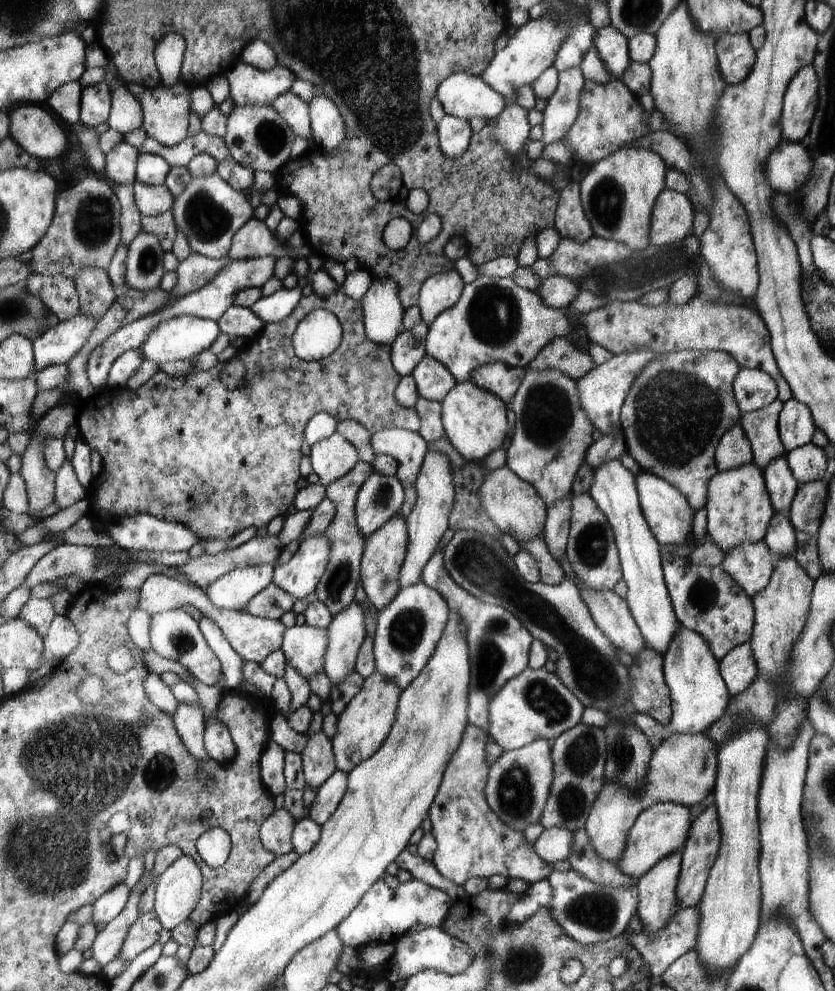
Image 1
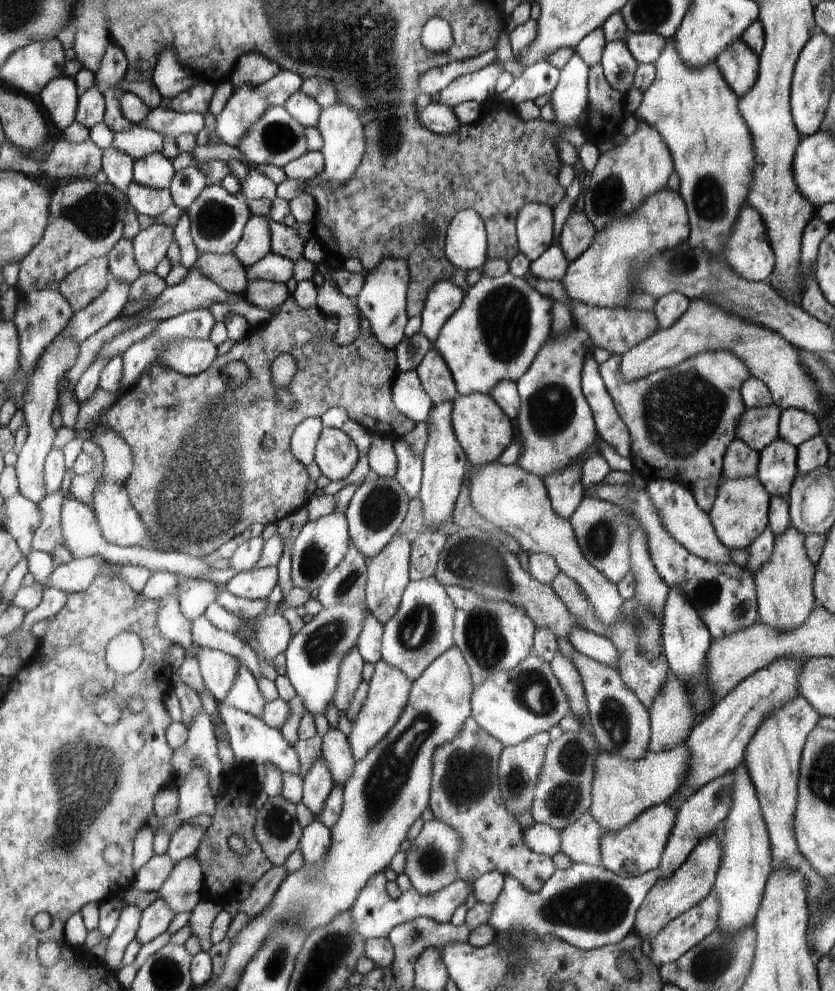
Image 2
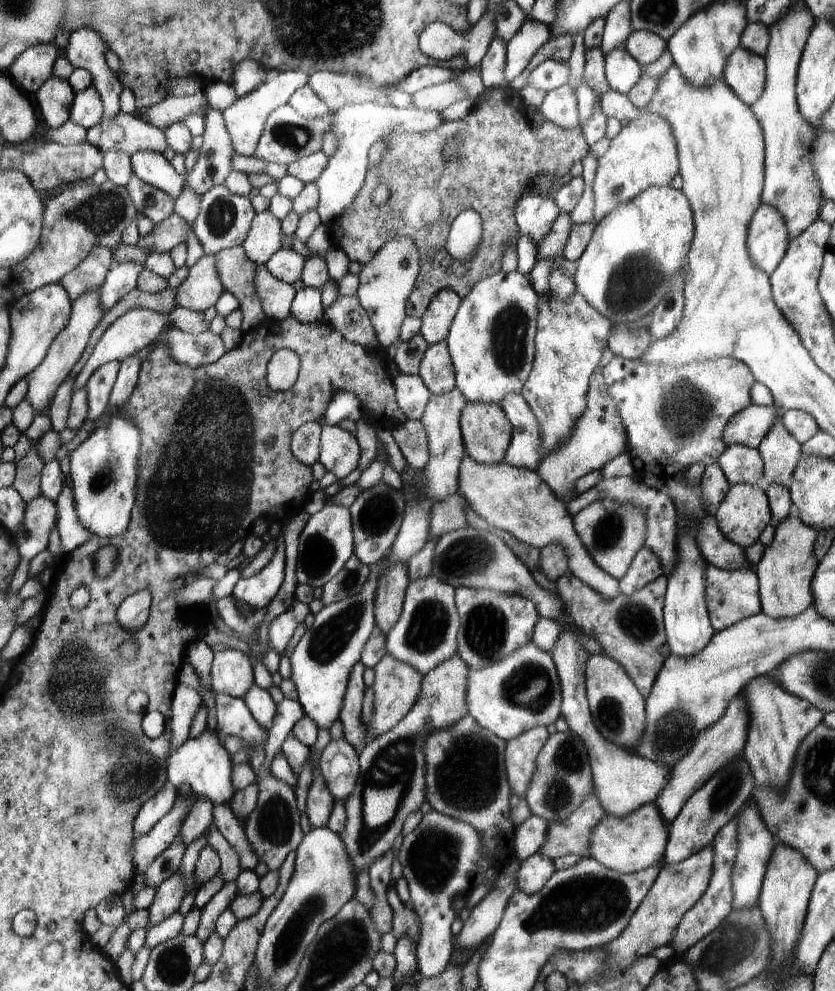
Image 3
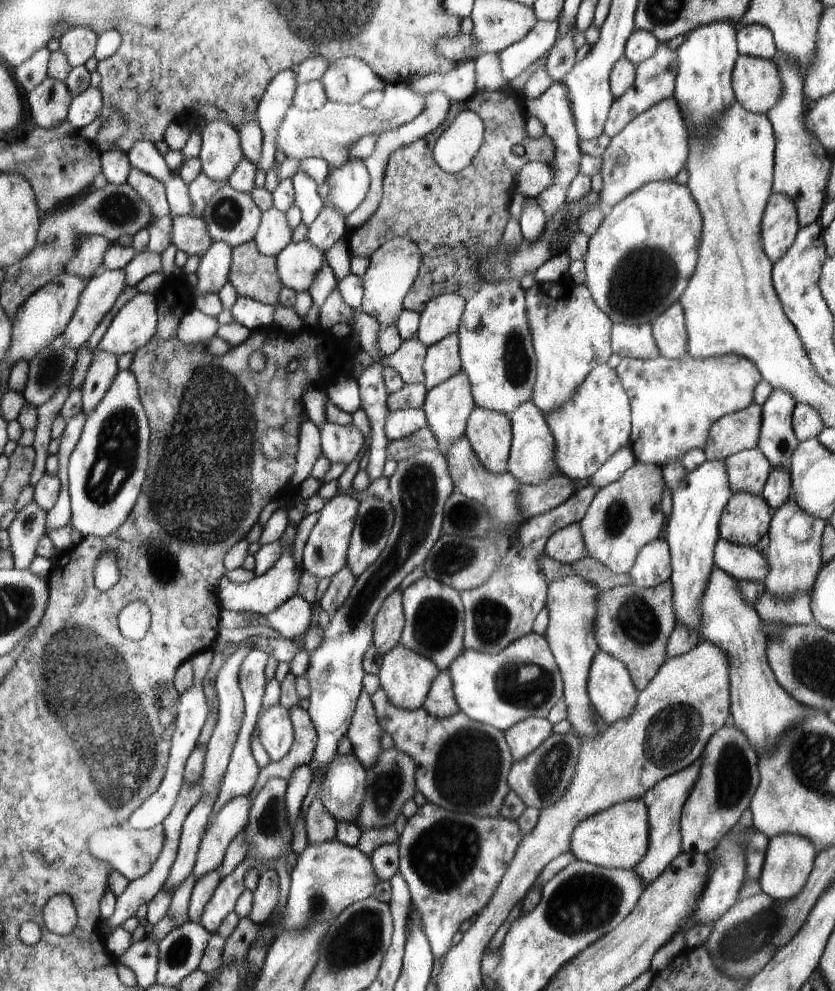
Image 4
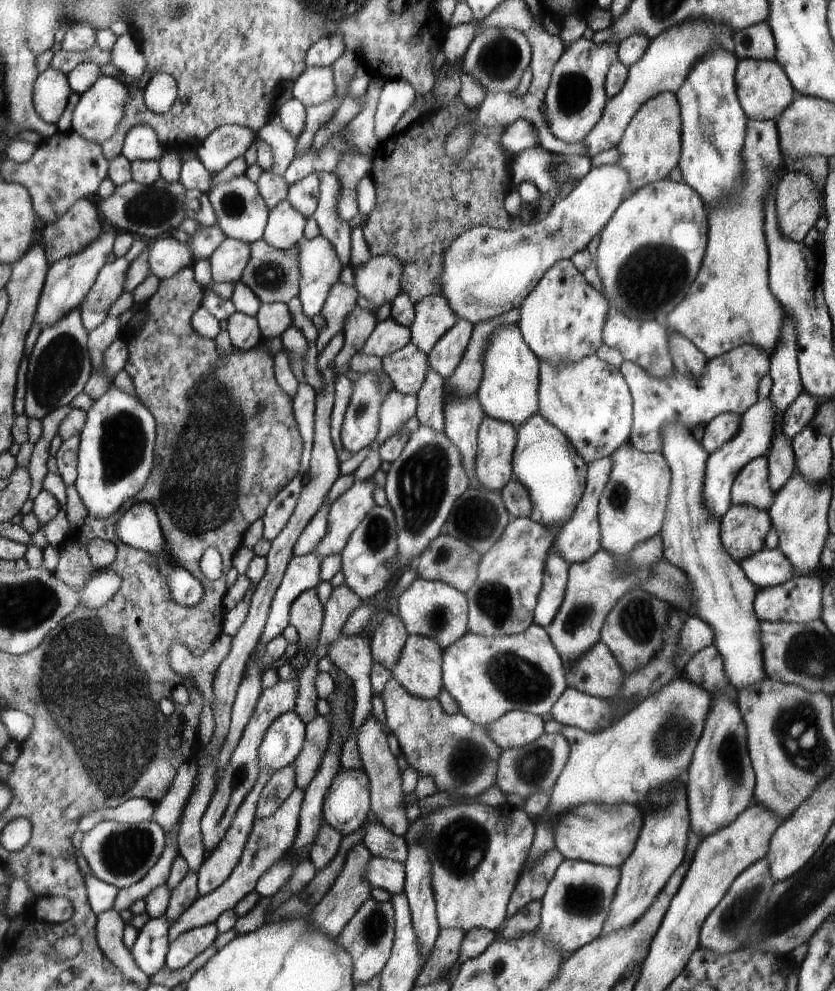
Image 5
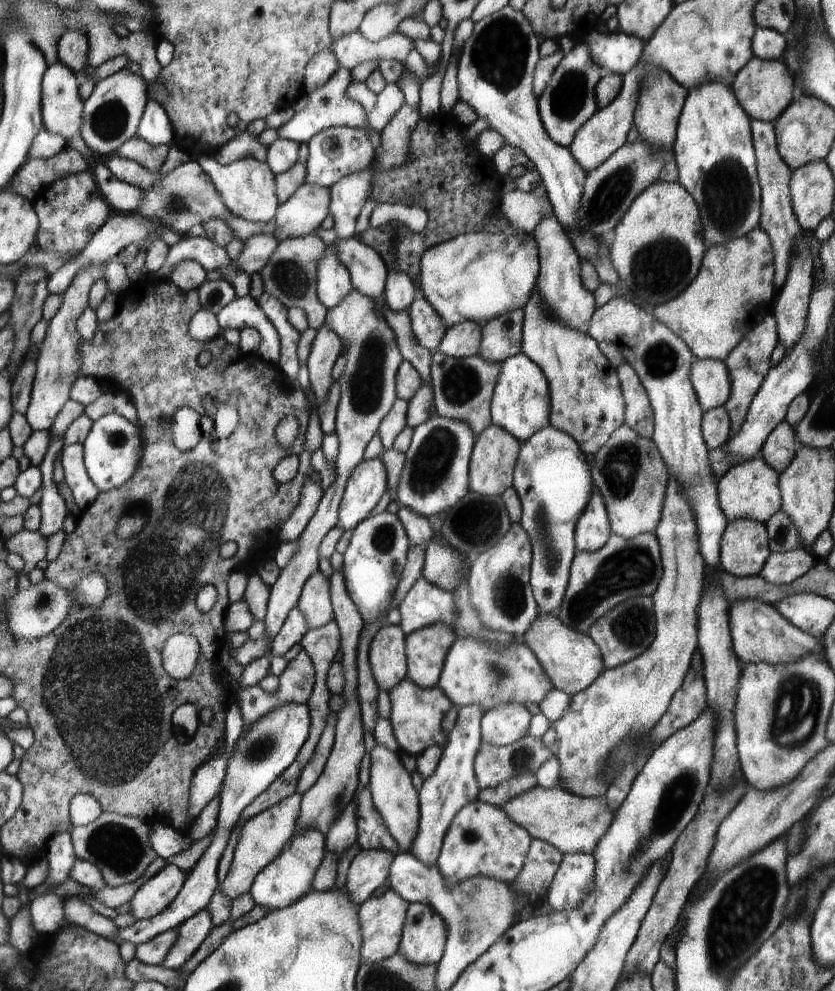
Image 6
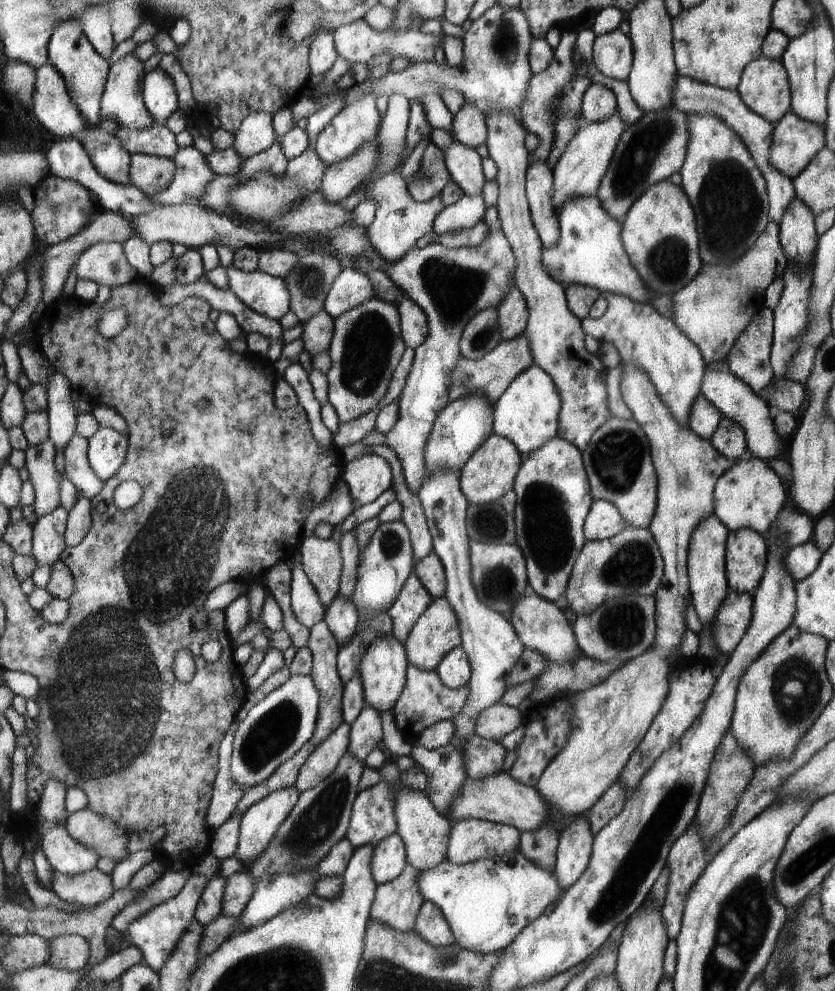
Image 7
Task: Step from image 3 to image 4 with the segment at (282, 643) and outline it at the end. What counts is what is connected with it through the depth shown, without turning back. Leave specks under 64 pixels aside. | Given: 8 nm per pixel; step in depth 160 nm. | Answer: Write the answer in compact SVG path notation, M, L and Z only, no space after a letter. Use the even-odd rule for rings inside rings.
M295 595L286 600L277 610L270 612L266 619L272 628L284 639L292 639L303 633L312 622L313 606L302 596Z

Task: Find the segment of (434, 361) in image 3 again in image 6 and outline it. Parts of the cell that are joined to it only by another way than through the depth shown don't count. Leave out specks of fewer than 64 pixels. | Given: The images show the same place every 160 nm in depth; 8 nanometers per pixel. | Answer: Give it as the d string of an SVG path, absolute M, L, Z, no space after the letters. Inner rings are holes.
M462 321L446 330L439 349L451 357L474 357L479 352L483 338L483 324Z

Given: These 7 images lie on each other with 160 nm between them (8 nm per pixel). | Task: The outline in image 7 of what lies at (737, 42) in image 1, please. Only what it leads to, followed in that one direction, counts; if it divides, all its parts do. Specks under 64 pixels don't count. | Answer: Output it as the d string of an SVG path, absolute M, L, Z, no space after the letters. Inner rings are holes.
M764 56L748 64L737 91L742 102L773 127L790 110L790 79L780 61Z

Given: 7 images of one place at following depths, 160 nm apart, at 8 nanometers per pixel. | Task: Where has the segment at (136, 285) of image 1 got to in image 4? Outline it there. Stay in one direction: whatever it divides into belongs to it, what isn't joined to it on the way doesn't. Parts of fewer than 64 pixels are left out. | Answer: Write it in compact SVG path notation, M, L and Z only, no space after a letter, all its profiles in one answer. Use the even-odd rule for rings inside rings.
M174 215L173 243L188 257L200 256L212 246L206 222L202 217Z

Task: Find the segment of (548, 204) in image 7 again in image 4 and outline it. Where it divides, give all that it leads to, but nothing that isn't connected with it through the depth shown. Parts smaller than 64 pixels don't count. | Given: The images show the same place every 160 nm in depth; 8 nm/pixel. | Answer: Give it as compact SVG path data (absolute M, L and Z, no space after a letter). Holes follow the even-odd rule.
M568 275L550 284L533 281L532 286L526 290L526 316L537 359L537 374L530 402L534 403L545 416L556 414L556 410L563 409L568 402L572 402L572 398L576 398L591 371L596 369L596 366L606 363L611 357L611 330L614 324L610 316L604 314L592 299L588 288L576 284Z

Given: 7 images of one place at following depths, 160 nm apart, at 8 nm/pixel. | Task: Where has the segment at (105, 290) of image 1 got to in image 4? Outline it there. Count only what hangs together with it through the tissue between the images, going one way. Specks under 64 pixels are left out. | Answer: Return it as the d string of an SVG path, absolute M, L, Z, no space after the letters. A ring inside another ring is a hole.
M90 236L81 237L79 250L76 258L72 262L68 262L67 272L69 274L76 274L80 278L94 278L96 268L104 266L106 256L112 248L113 244L104 236Z

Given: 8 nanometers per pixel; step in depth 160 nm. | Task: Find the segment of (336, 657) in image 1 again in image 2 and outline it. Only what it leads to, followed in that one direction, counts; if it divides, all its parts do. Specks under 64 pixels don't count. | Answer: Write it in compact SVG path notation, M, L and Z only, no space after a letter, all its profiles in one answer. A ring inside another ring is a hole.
M358 644L350 650L339 667L339 687L336 690L333 704L343 714L351 705L352 698L355 697L356 690L364 682L362 670L365 662L358 652Z

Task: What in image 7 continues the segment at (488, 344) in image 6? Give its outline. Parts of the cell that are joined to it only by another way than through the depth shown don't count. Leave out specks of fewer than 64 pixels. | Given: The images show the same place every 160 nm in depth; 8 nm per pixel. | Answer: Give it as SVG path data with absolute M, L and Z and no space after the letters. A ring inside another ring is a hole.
M518 287L510 288L506 298L497 306L497 310L503 339L511 339L525 332L529 312L526 299Z

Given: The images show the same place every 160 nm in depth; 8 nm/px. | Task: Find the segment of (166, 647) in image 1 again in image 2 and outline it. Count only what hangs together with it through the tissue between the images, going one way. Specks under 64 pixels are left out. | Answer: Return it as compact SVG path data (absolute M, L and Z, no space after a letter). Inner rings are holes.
M172 572L172 574L179 578L180 586L178 588L182 590L184 618L188 620L188 624L192 624L196 617L202 616L206 608L214 603L218 585L200 579L186 578L180 572ZM196 645L191 650L195 653L205 688L215 702L222 703L238 672L236 659L220 650L204 646Z

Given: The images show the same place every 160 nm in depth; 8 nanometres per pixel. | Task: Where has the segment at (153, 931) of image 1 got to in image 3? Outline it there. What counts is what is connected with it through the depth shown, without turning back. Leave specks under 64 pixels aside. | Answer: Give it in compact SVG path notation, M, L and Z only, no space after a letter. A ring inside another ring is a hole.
M180 871L159 887L157 897L149 908L149 928L154 928L156 924L162 924L164 920L168 920L170 916L174 916L176 912L181 911L185 894L184 874Z

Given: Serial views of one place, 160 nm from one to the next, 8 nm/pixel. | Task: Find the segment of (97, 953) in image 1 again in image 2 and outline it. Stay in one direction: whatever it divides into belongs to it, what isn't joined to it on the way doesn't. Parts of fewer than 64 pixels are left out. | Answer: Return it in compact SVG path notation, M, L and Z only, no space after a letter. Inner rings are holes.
M170 854L155 855L150 863L137 874L137 879L132 886L139 892L160 892L176 866ZM128 906L122 912L119 926L108 942L107 953L103 961L108 967L114 971L122 969L124 962L124 954L128 950L128 946L137 940L138 932L141 928L143 911L138 906Z

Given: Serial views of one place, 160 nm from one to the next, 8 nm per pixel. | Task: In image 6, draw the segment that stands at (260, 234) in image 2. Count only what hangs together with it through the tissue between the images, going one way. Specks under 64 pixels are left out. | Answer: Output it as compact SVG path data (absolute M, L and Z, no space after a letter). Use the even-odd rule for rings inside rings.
M304 183L286 202L279 204L278 214L275 215L275 222L272 222L272 226L276 223L277 229L284 236L298 236L303 237L308 235L314 228L321 226L322 221L328 214L331 214L329 211L329 206L331 203L331 190L330 187L325 187L324 185L319 185L316 183Z

